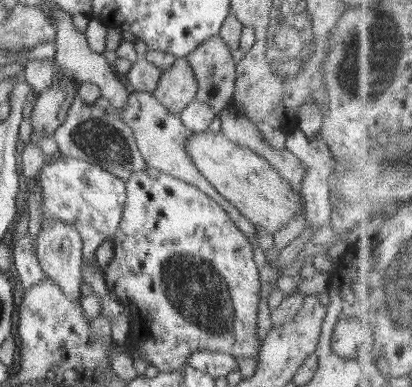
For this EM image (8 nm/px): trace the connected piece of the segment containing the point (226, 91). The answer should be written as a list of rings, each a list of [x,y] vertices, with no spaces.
[[[216,35],[203,41],[186,57],[197,79],[198,90],[195,100],[211,105],[217,113],[220,113],[229,106],[235,91],[236,63],[233,61],[233,57],[231,57],[230,48],[219,35]]]

